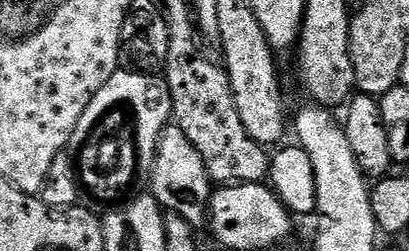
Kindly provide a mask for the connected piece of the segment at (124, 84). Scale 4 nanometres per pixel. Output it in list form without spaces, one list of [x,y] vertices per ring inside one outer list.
[[[119,70],[115,72],[114,76],[112,78],[108,78],[108,82],[105,84],[105,86],[103,86],[103,88],[101,88],[101,90],[99,90],[98,93],[96,93],[92,98],[92,102],[88,106],[88,110],[84,110],[84,118],[80,118],[78,129],[74,131],[73,143],[76,145],[76,148],[86,148],[88,138],[90,138],[90,132],[93,128],[96,127],[98,123],[100,123],[100,117],[106,116],[106,111],[108,111],[110,108],[114,108],[114,104],[122,104],[123,102],[125,102],[125,104],[132,105],[133,108],[138,108],[138,116],[142,116],[142,156],[146,156],[146,164],[154,164],[154,158],[158,151],[158,140],[161,139],[162,132],[165,131],[166,125],[171,123],[172,117],[174,115],[174,95],[172,95],[170,92],[170,87],[167,86],[165,79],[163,79],[163,77],[158,74],[146,75],[140,72],[131,72],[129,70]]]

